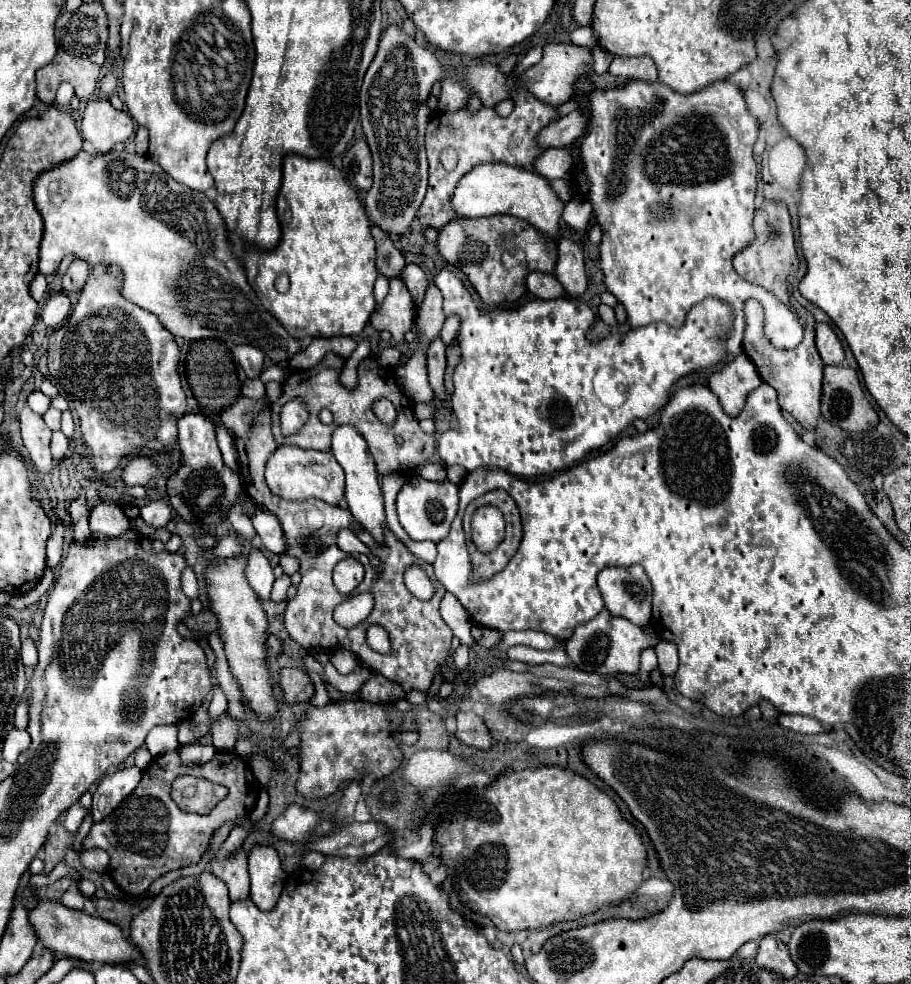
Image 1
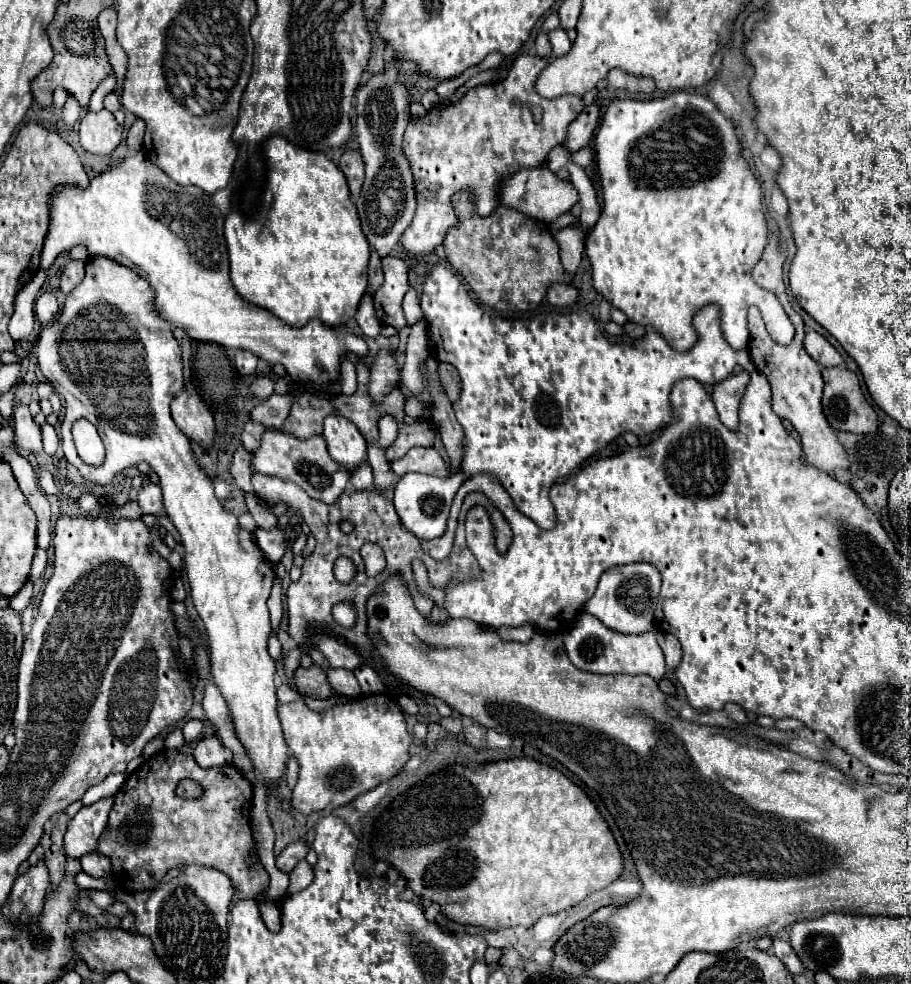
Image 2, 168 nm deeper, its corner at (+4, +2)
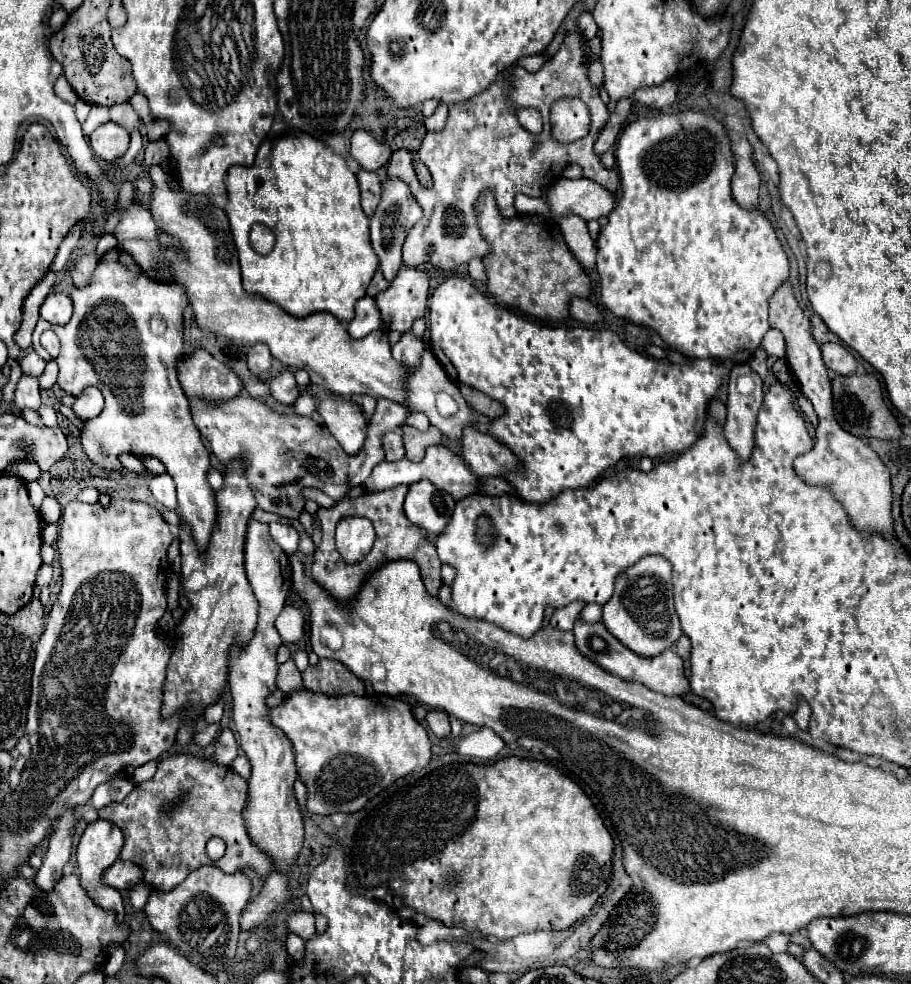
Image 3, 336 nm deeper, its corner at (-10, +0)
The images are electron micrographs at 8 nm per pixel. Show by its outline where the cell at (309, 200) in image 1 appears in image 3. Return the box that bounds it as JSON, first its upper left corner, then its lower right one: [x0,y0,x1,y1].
[225,134,379,322]

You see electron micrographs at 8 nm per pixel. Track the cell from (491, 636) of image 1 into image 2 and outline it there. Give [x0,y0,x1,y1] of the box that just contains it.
[497,624,535,642]

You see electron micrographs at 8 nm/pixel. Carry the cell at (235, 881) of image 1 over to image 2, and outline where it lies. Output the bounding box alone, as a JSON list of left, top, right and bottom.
[97,748,269,898]

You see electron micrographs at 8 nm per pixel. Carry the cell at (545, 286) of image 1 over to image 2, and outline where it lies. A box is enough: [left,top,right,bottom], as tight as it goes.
[547,284,577,308]

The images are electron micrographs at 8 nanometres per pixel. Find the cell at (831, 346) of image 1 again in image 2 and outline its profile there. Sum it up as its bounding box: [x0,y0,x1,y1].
[805,330,843,366]

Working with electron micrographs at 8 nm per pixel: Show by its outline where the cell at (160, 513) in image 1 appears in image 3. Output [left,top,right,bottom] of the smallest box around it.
[149,474,177,510]

